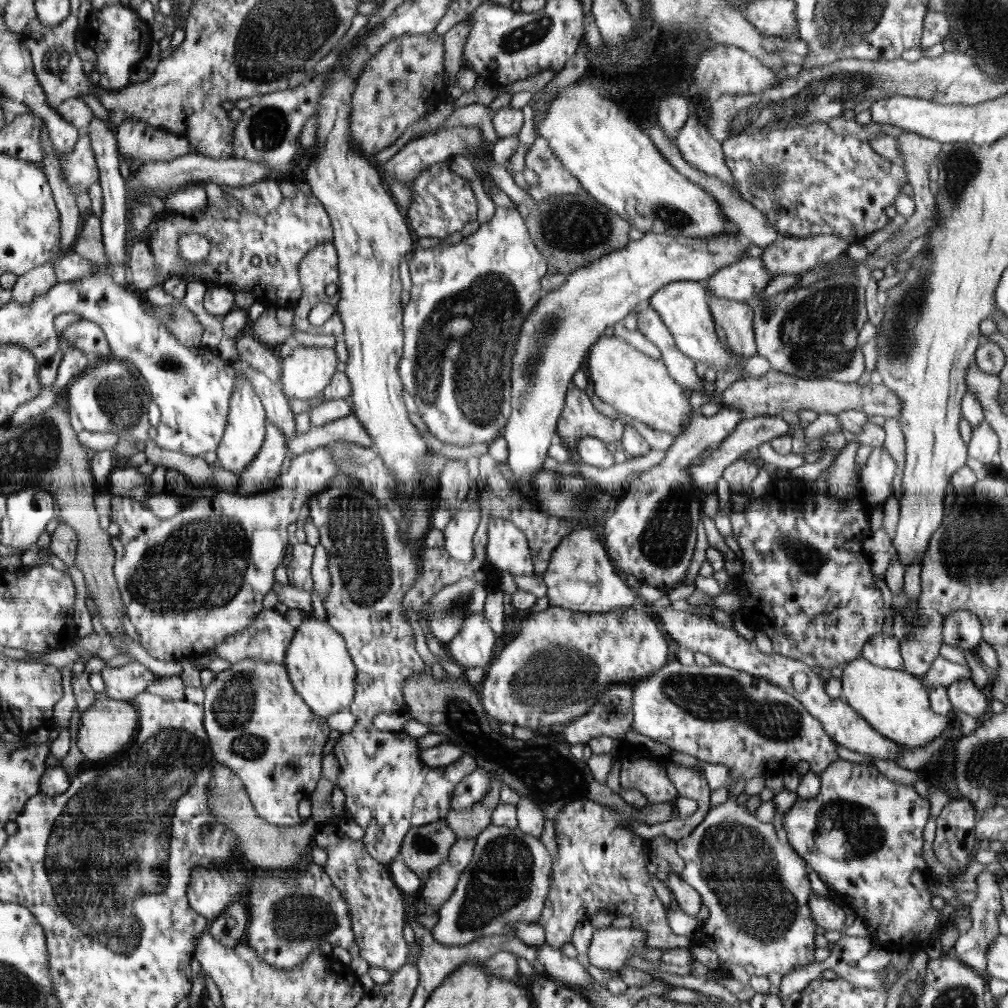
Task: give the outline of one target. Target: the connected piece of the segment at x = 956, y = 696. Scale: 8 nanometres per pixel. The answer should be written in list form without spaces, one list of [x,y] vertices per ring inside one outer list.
[[[958,680],[950,684],[948,688],[948,698],[953,708],[958,708],[960,712],[969,714],[976,719],[990,713],[990,696],[987,692],[977,688],[972,680]]]

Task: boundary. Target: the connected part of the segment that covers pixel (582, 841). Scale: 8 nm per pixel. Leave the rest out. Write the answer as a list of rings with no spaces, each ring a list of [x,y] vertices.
[[[575,801],[565,805],[554,820],[558,859],[553,858],[551,870],[550,891],[539,919],[535,924],[541,924],[545,930],[545,942],[552,948],[561,950],[564,944],[570,944],[572,932],[588,917],[600,910],[606,910],[616,916],[632,916],[634,926],[644,929],[647,934],[646,948],[671,949],[684,943],[666,920],[665,908],[658,899],[646,871],[646,860],[650,854],[649,839],[642,838],[629,828],[629,818],[622,818],[599,803]]]

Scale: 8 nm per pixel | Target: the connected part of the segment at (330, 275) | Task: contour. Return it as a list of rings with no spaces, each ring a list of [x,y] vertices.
[[[327,242],[324,245],[315,246],[307,257],[299,263],[299,278],[303,284],[303,296],[302,300],[298,302],[298,305],[294,308],[293,324],[299,330],[309,332],[310,334],[328,334],[332,336],[342,336],[344,334],[343,321],[341,315],[335,311],[329,319],[327,319],[321,326],[314,326],[308,321],[308,314],[310,310],[320,304],[320,302],[326,302],[326,304],[332,304],[335,308],[338,306],[338,302],[342,298],[340,290],[339,279],[339,256],[336,247]]]

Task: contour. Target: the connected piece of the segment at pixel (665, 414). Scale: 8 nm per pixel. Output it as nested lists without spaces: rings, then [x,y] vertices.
[[[602,334],[591,345],[584,363],[588,368],[586,372],[589,374],[589,382],[594,387],[595,395],[614,407],[616,411],[630,416],[637,422],[642,422],[647,427],[660,432],[667,432],[674,437],[683,433],[685,422],[693,414],[692,406],[689,405],[689,393],[670,376],[664,361],[653,359],[638,351],[630,343],[620,337],[616,337],[616,335],[606,337],[606,335]]]

